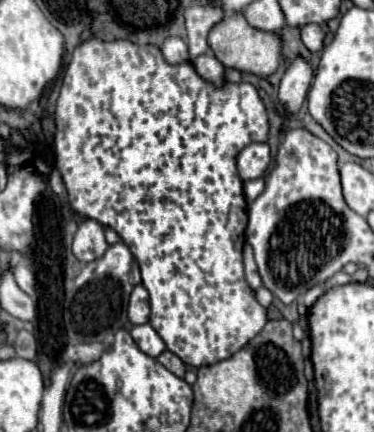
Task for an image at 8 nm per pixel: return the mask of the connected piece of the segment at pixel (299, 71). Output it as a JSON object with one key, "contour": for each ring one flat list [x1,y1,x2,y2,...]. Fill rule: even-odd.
{"contour":[[297,56,289,64,279,86,279,100,285,104,287,112,297,112,301,108,311,80,313,80,311,62,305,60,303,56]]}

